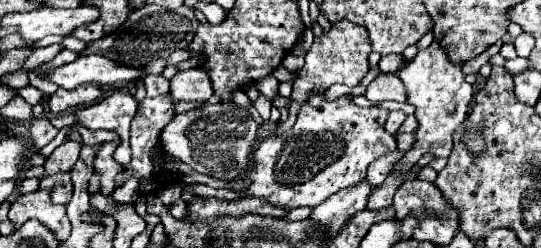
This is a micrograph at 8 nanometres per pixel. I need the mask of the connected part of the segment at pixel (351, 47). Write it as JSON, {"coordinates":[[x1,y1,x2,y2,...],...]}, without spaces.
{"coordinates":[[341,19,337,23,331,23,331,29,325,31,321,37,315,37,311,51,305,55,305,65,295,73,293,81,293,93,289,101,289,117,281,123,277,123,273,133,285,133,295,125,297,111,301,107,301,101,309,97,309,89,317,89,317,85,331,87,333,83,343,83,347,87,357,87,361,79,369,71,369,53,371,53,371,43,369,43,369,33,365,27,350,22,347,19]]}

